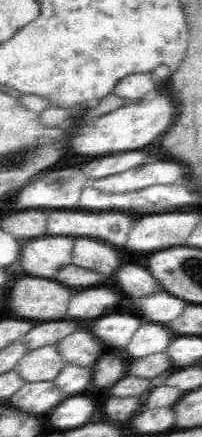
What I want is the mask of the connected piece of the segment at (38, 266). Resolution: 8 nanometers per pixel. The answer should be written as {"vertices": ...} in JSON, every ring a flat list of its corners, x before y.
{"vertices":[[39,237,27,241,19,253,19,267,31,277,49,277,70,265,73,239,69,237]]}

